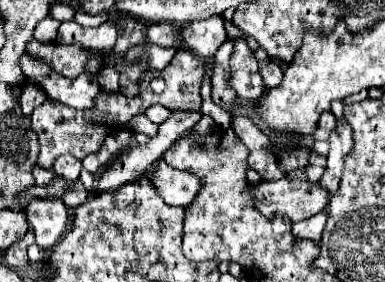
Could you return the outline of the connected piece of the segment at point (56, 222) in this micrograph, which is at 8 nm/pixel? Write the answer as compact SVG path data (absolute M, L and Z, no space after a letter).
M33 198L27 206L27 220L33 226L35 242L47 252L67 228L67 206L61 198Z

